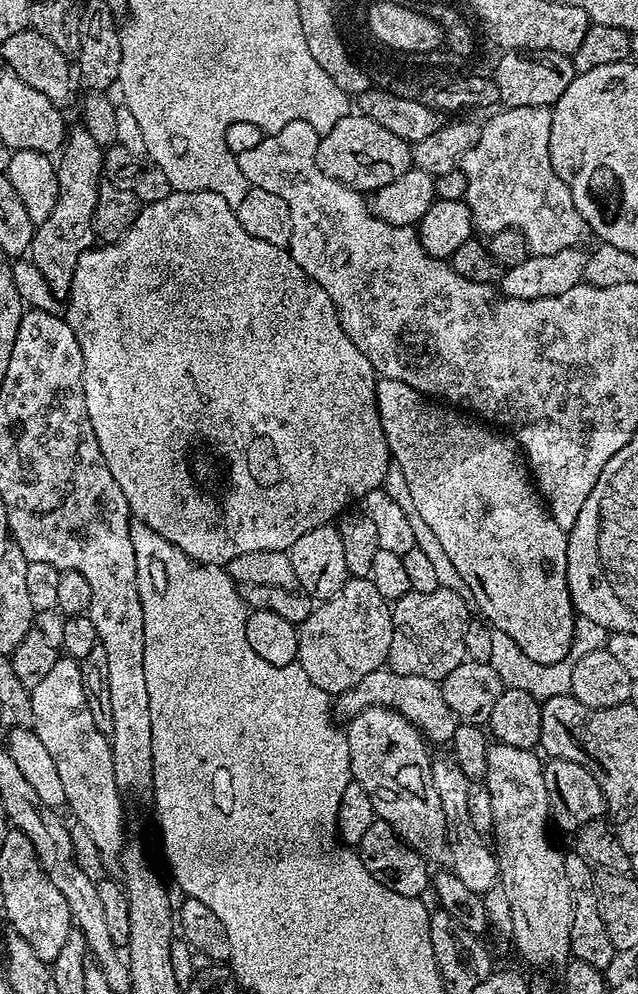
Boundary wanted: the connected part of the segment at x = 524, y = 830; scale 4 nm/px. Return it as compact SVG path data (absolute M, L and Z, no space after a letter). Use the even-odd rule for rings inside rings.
M499 742L493 743L488 749L488 771L486 773L486 783L490 790L490 802L494 810L494 818L492 826L494 829L494 837L496 836L496 844L494 840L494 851L496 858L500 862L500 879L498 883L506 890L506 895L510 900L510 916L512 917L511 939L516 939L516 948L529 960L536 970L546 970L549 973L559 973L568 964L572 956L572 947L570 946L570 926L572 925L572 895L570 894L570 886L566 878L566 866L564 865L565 853L559 852L552 845L552 840L548 837L548 828L550 829L550 813L548 811L548 795L546 794L546 778L544 777L544 764L541 757L537 755L531 748L519 748L518 746L508 746Z

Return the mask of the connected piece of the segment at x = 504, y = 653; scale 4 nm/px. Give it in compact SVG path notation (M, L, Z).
M577 617L575 634L572 636L572 646L567 657L558 663L544 664L527 656L520 646L508 634L500 629L493 629L491 655L489 664L498 674L505 688L524 690L539 700L550 697L565 696L571 693L572 672L575 663L591 651L601 650L607 643L608 630L596 622L584 617Z

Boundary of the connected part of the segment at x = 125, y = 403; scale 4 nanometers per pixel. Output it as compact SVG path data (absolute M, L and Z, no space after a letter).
M173 190L166 198L162 198L158 202L144 204L140 209L138 218L126 229L122 238L104 242L101 248L91 248L81 251L77 255L81 255L80 257L75 257L76 269L72 275L72 290L70 299L67 301L69 304L66 319L68 325L74 330L74 334L78 338L78 346L82 350L82 362L84 363L82 382L86 394L86 414L90 414L90 426L94 426L98 444L106 458L106 466L110 466L114 480L118 482L118 486L122 486L122 492L126 494L126 502L131 515L135 519L146 522L146 526L150 526L150 530L154 530L159 536L166 538L166 542L181 548L197 564L226 566L230 562L230 558L238 558L238 554L250 554L250 550L287 552L289 548L294 546L294 542L298 542L298 538L302 538L302 534L306 534L306 530L314 530L318 526L335 521L351 505L348 503L355 496L363 498L368 492L379 489L383 485L384 476L387 474L390 463L390 453L376 405L378 373L372 367L370 358L366 358L366 354L362 354L362 350L358 350L358 346L354 346L350 334L346 334L330 294L326 294L326 290L322 290L322 286L318 286L318 282L314 282L314 278L310 278L306 274L306 270L302 270L302 266L298 266L298 262L294 262L292 253L287 248L279 248L270 242L264 242L260 236L255 236L245 230L242 222L238 222L236 209L228 205L226 198L222 198L222 194Z

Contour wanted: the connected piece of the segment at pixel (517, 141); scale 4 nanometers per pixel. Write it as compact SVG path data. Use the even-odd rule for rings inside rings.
M522 106L496 111L491 113L493 116L488 121L483 121L478 142L474 142L470 150L466 150L462 161L468 183L463 201L468 205L475 231L491 234L498 230L517 228L524 235L529 253L534 256L558 254L558 250L570 250L587 245L590 233L586 218L578 214L578 206L574 206L574 198L570 194L568 183L558 178L550 162L552 108Z

